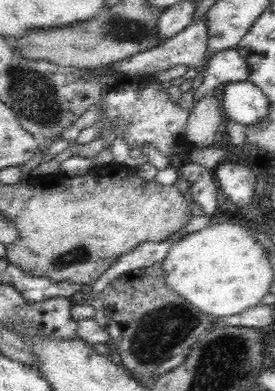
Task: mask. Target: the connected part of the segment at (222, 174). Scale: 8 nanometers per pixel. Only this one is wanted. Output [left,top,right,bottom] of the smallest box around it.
[213,164,255,209]

